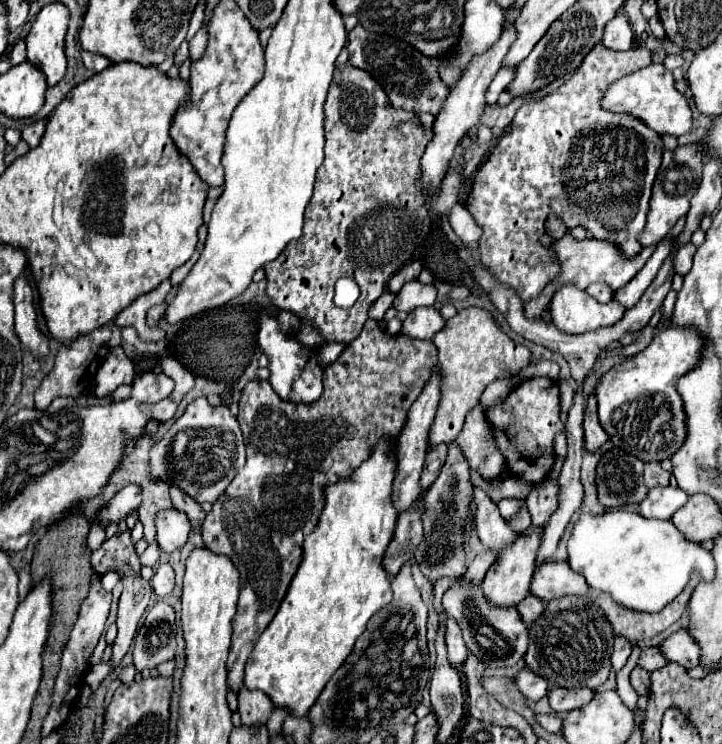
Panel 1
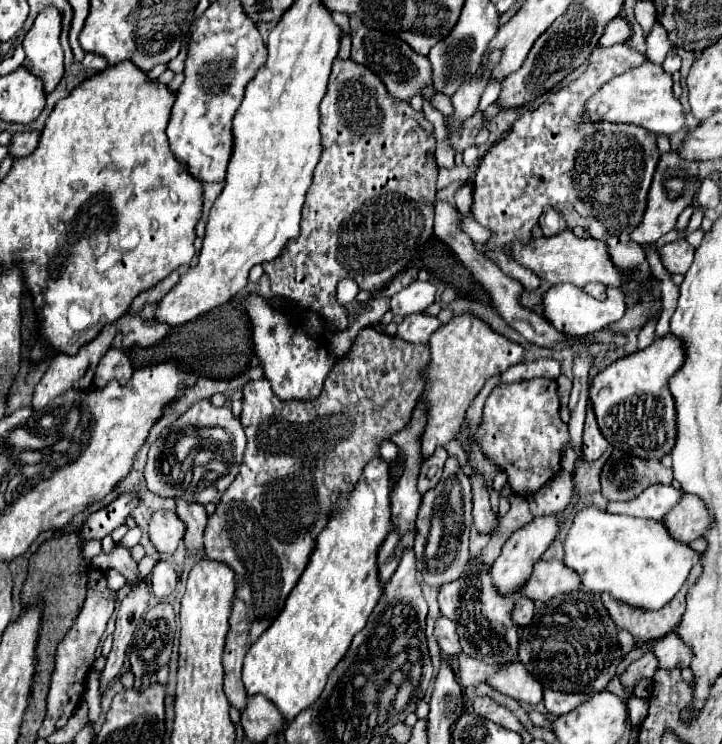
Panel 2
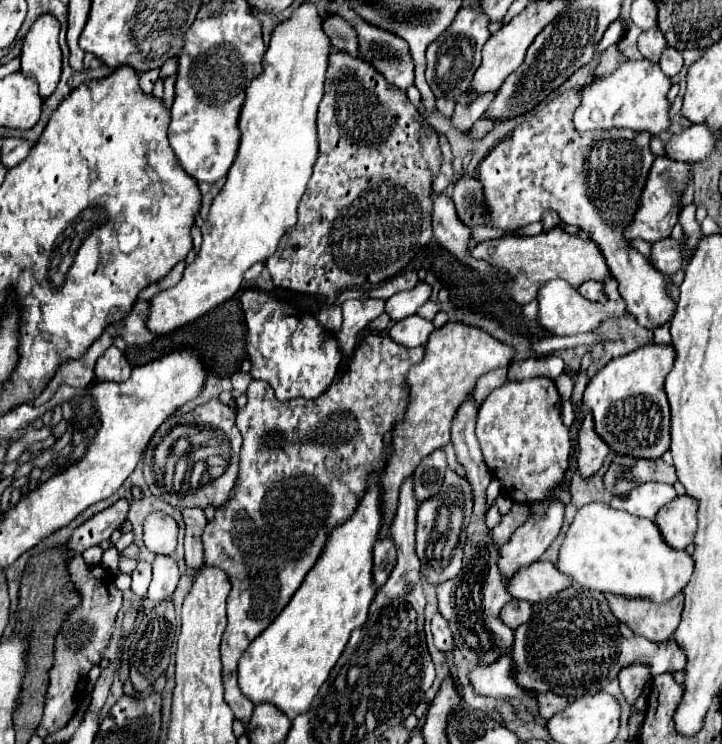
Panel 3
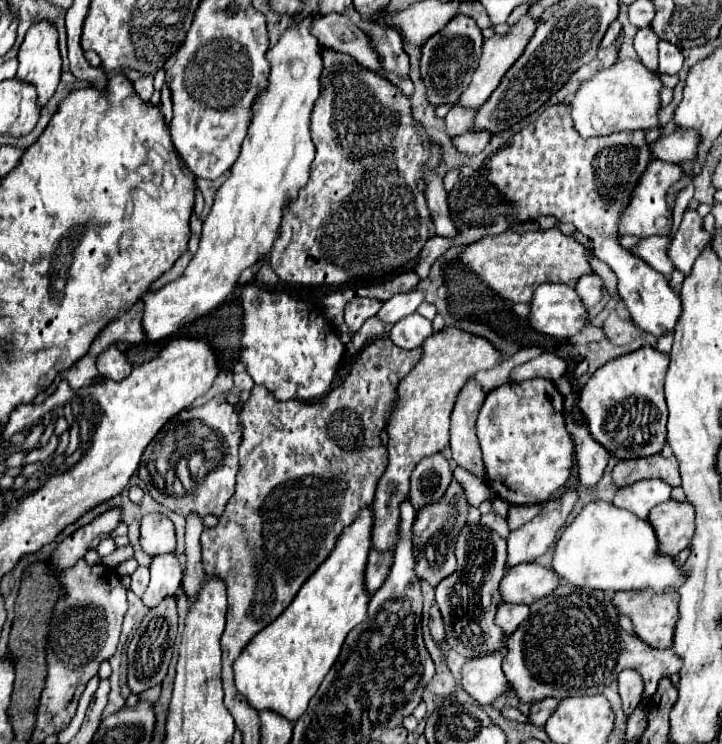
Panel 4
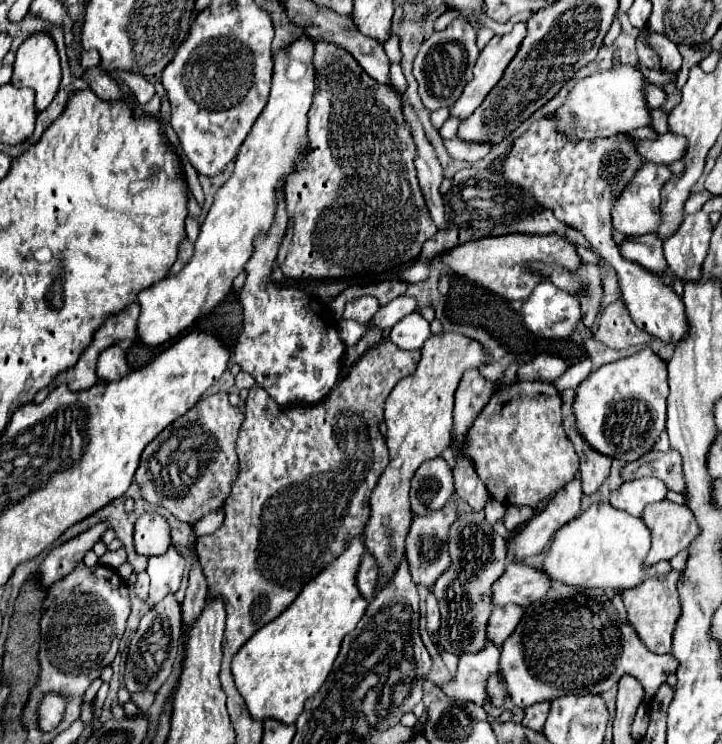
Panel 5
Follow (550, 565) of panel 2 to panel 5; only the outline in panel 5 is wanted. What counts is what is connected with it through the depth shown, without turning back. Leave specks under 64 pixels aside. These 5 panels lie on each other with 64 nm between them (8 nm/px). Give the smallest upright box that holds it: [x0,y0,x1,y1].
[492,562,548,606]

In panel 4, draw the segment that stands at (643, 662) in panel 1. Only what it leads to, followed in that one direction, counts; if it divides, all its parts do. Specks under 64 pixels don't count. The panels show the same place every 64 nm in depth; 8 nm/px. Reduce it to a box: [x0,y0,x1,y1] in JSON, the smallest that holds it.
[618,670,644,718]

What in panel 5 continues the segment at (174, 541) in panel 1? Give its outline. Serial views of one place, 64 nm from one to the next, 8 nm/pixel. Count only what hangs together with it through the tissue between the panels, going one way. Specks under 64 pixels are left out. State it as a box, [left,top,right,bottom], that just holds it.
[134,512,172,556]

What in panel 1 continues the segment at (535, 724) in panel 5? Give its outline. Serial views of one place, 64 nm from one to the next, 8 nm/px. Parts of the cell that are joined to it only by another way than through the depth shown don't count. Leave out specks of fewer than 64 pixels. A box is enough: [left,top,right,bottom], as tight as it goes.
[548,688,592,712]

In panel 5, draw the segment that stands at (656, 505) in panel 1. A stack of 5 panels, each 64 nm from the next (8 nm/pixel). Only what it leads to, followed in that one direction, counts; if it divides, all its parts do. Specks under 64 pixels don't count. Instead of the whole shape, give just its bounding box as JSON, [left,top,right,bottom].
[610,478,668,516]

